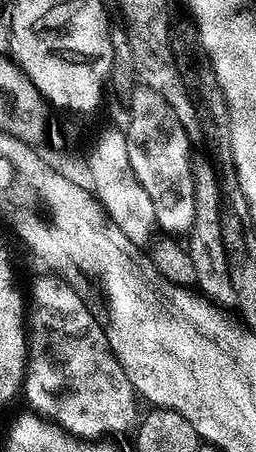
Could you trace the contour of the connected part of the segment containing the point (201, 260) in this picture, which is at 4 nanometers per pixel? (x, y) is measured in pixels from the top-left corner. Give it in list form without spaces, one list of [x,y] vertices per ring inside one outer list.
[[[194,163],[195,178],[195,222],[187,233],[187,249],[195,266],[196,287],[200,295],[217,306],[236,305],[235,290],[231,286],[229,273],[229,253],[223,246],[221,229],[221,210],[223,207],[223,190],[219,185],[219,176],[208,163]]]

